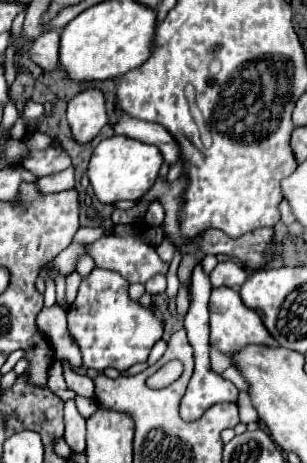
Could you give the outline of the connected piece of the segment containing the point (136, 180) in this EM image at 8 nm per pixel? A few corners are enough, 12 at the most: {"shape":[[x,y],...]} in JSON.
{"shape":[[113,135],[87,175],[101,203],[139,201],[157,181],[155,145]]}

